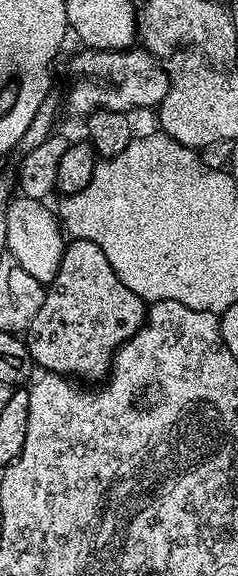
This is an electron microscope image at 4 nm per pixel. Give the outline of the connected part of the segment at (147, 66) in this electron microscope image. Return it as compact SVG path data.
M89 49L81 51L73 61L73 69L77 72L77 82L69 93L69 101L82 115L88 115L98 109L107 109L110 113L128 114L129 109L145 109L148 105L160 106L169 90L169 76L156 59L144 51L102 51Z

